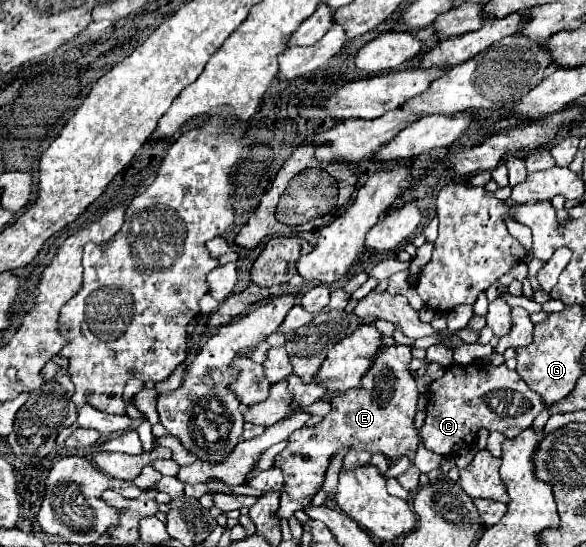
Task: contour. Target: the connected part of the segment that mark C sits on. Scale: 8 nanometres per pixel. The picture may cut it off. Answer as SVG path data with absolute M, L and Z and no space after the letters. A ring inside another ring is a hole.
M486 362L479 365L469 364L469 366L451 364L445 372L447 374L443 378L435 380L429 386L427 418L419 430L425 448L439 456L457 454L463 446L471 446L477 438L479 428L485 428L489 432L497 430L503 436L513 438L517 432L529 428L533 420L537 418L537 414L545 408L545 404L541 402L541 396L533 392L519 374L507 368L505 364L497 367ZM499 392L503 392L503 412L495 412L497 408L495 394Z

